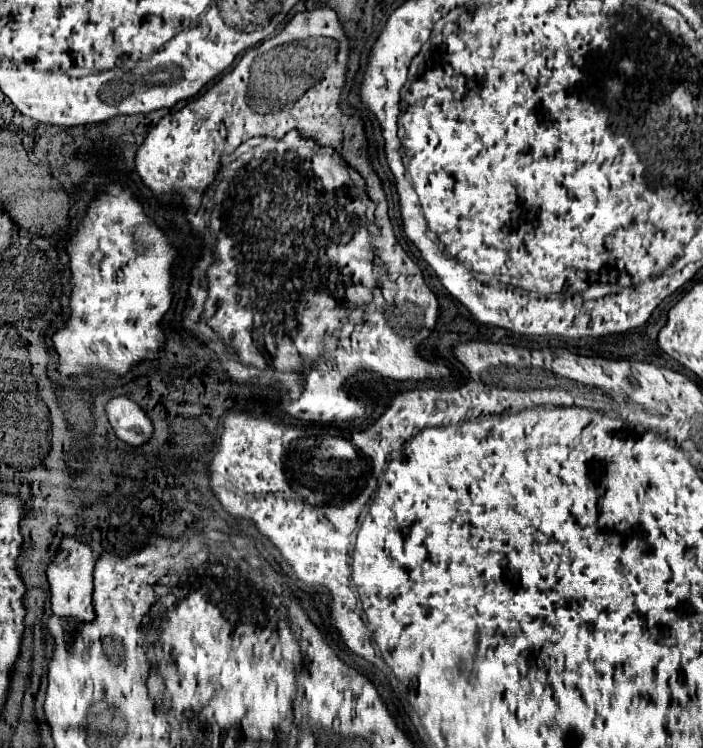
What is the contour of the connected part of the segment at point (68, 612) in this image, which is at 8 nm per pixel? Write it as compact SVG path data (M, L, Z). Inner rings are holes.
M62 537L60 547L50 561L50 567L46 569L48 583L50 583L50 603L54 615L80 619L80 621L92 621L94 609L92 609L92 569L94 569L94 553L88 547L88 543L82 543L74 537Z

